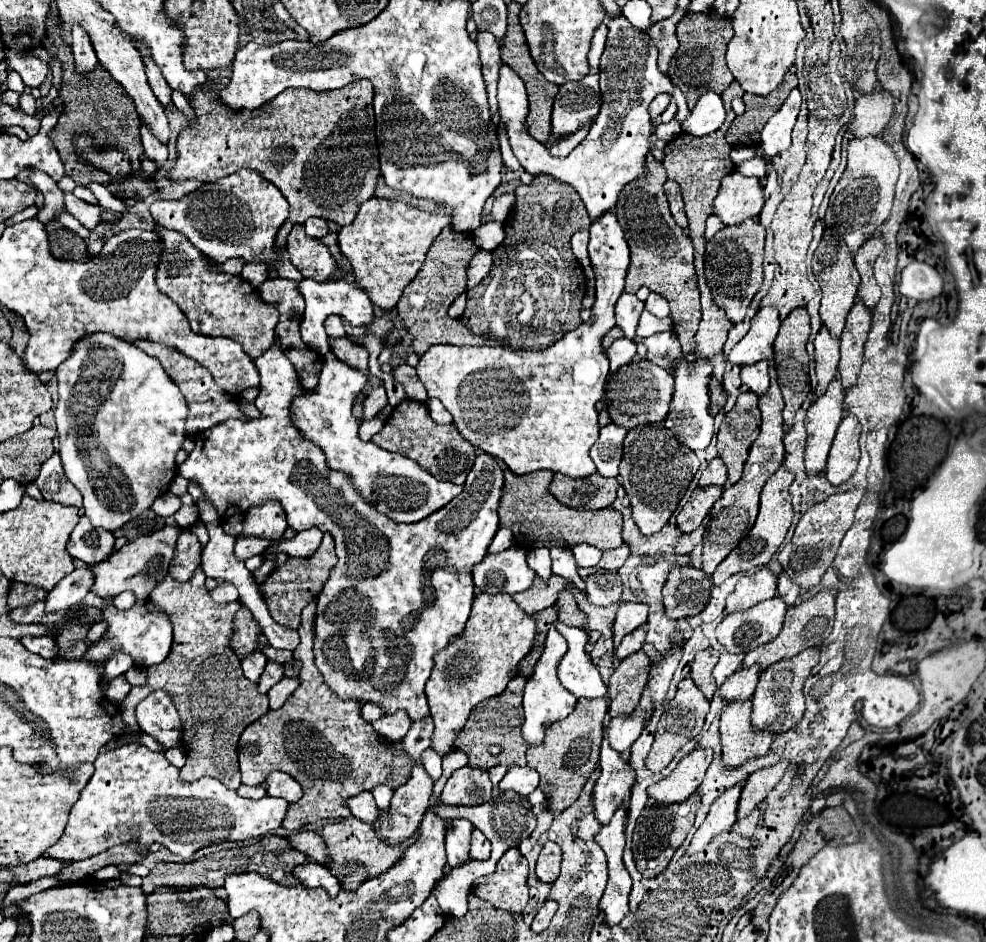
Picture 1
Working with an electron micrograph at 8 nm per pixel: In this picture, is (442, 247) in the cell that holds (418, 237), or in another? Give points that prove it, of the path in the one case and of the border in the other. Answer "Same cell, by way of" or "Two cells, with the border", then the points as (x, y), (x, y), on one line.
Two cells, with the border (395, 310), (402, 298), (404, 289), (420, 272), (426, 260), (426, 255), (436, 237), (440, 235), (444, 227), (451, 226)

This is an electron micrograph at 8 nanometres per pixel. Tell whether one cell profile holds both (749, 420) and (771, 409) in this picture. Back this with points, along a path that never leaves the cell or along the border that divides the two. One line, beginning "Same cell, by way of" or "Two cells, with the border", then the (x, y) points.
Two cells, with the border (732, 485), (740, 480), (750, 449), (759, 435), (761, 427), (759, 396)

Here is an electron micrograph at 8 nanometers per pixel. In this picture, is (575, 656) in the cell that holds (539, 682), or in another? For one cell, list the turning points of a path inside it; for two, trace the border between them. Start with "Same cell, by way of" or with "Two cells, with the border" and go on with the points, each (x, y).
Two cells, with the border (559, 627), (559, 632), (564, 635), (565, 640), (568, 640), (568, 650), (557, 666), (558, 679), (568, 691), (572, 692), (572, 695), (578, 698)

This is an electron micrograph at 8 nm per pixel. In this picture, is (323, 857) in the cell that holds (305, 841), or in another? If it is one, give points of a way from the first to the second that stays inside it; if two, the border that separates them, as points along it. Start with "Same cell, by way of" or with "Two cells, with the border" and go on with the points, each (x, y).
Same cell, by way of (315, 848)

